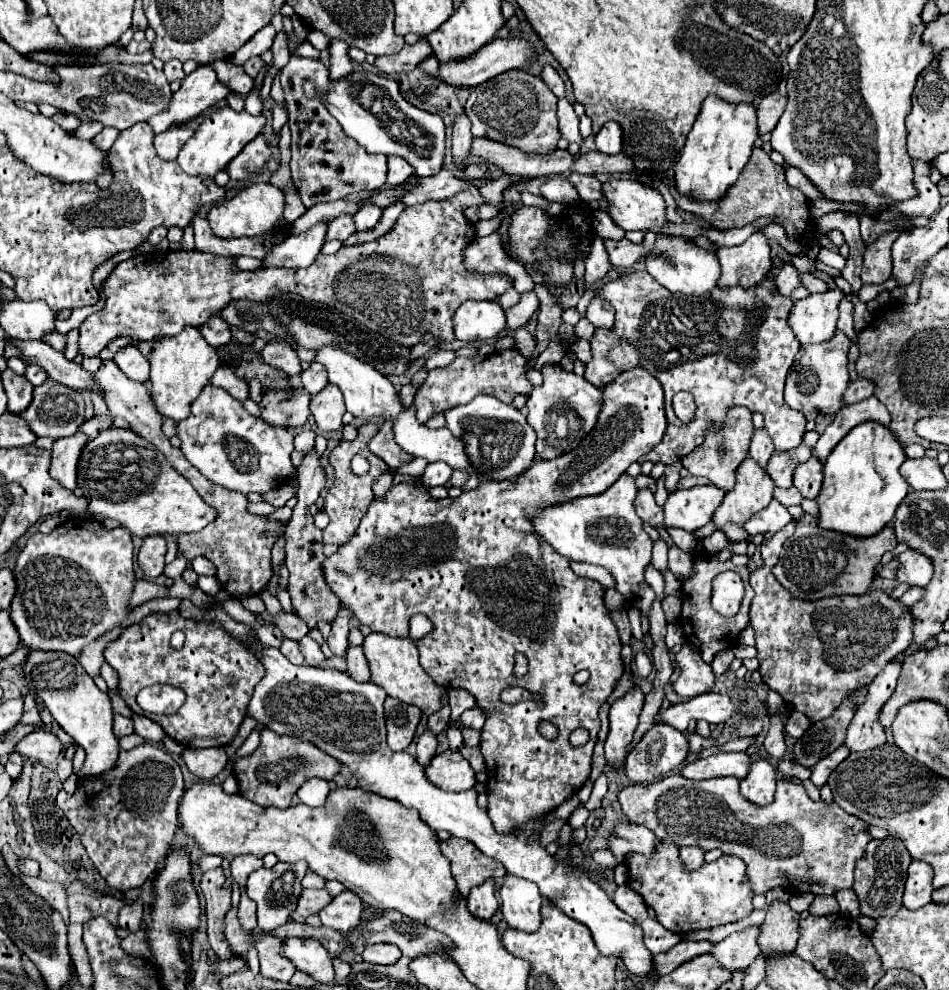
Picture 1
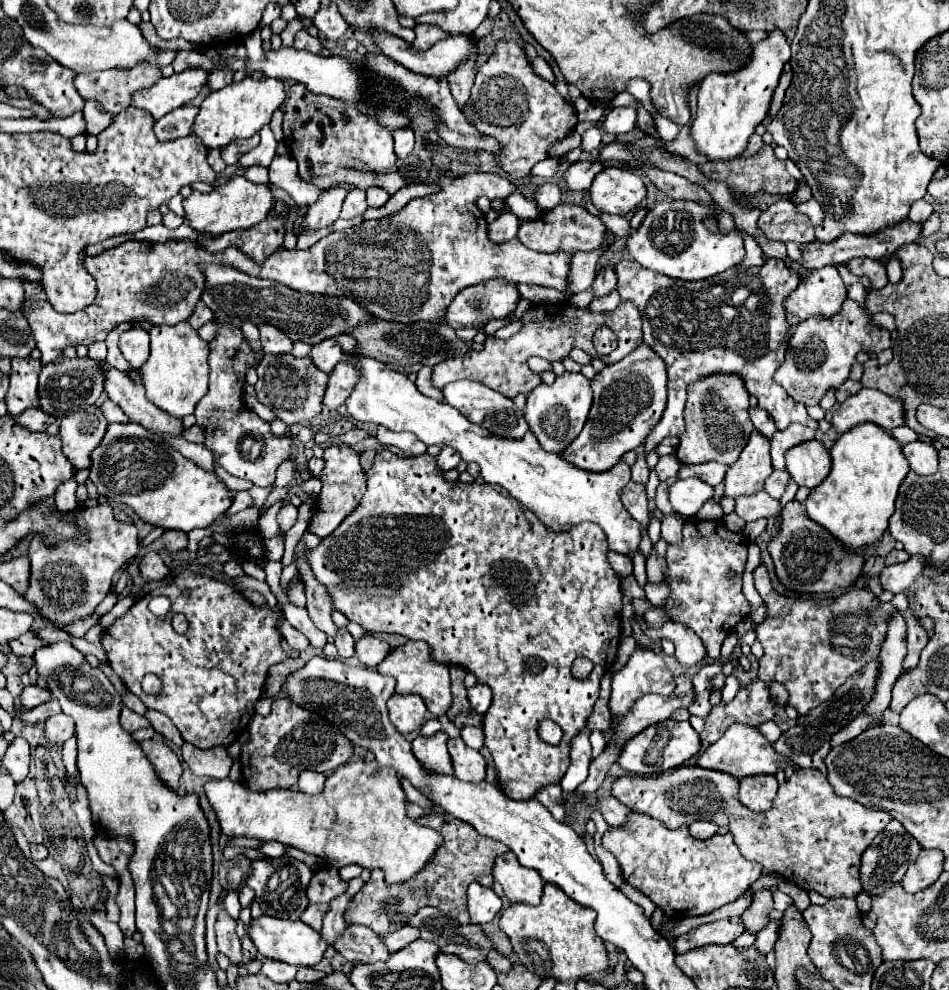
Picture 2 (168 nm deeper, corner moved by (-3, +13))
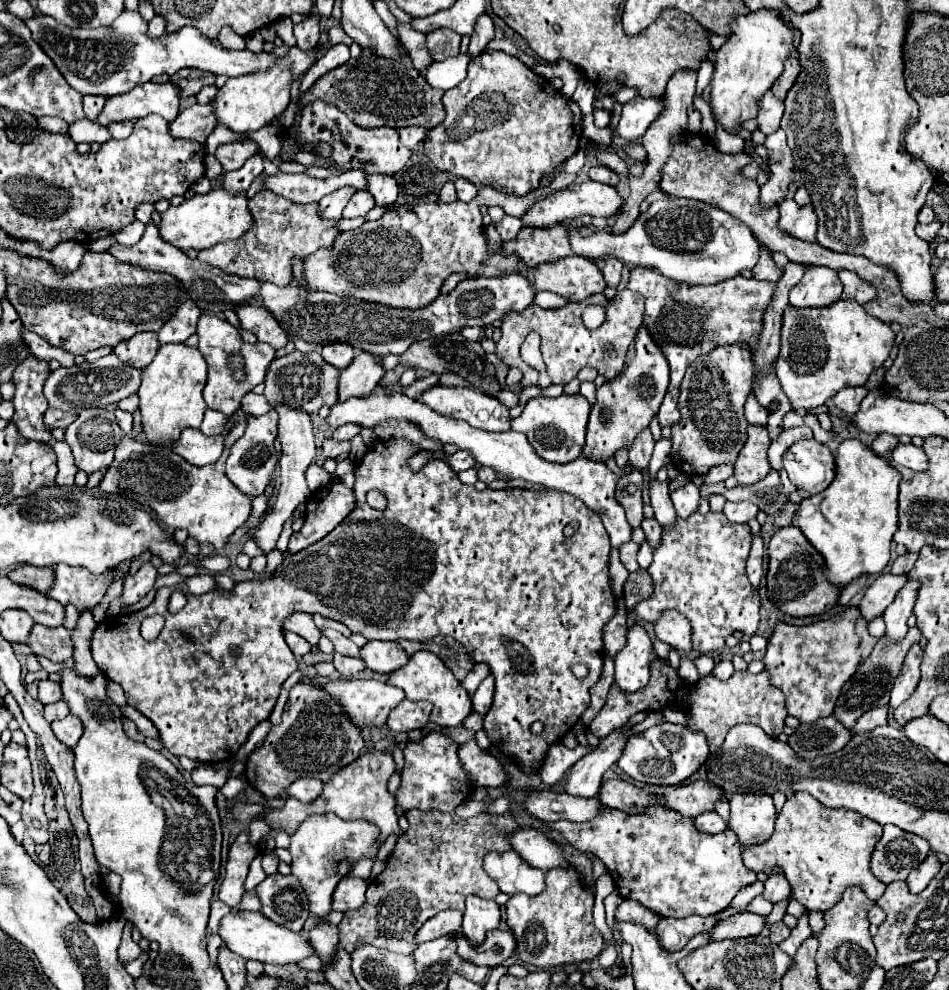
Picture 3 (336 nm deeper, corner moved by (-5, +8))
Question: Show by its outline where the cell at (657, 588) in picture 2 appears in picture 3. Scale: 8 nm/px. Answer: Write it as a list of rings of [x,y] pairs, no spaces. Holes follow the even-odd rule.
[[[638,570],[636,574],[630,574],[630,578],[624,584],[624,600],[626,600],[626,608],[630,610],[632,606],[636,606],[642,600],[648,600],[652,596],[652,578],[646,570]]]

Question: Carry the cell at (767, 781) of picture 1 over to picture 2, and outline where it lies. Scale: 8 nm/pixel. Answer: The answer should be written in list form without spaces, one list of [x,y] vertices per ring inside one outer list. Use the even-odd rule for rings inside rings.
[[[756,775],[748,779],[740,779],[740,803],[750,811],[768,811],[778,791],[778,781],[772,775]]]

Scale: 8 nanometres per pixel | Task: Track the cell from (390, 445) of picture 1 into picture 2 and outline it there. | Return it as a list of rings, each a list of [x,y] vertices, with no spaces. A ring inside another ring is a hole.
[[[352,429],[352,431],[348,431],[348,433],[344,433],[344,435],[340,435],[338,439],[342,441],[342,443],[346,443],[346,445],[356,445],[356,443],[360,443],[364,437],[368,437],[368,433],[364,431],[364,429]]]

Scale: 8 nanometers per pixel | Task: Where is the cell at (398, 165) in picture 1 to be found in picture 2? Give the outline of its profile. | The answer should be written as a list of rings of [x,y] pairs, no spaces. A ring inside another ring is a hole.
[[[404,127],[402,131],[394,131],[394,143],[396,143],[398,159],[406,159],[414,147],[414,131],[410,127]]]

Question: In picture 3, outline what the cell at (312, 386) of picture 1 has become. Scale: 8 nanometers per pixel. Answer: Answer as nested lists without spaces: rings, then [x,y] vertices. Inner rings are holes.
[[[338,342],[338,344],[328,344],[328,346],[322,348],[322,358],[324,358],[328,364],[332,364],[334,368],[340,368],[340,370],[346,368],[346,366],[352,362],[354,356],[356,356],[354,346],[342,344],[342,342]]]

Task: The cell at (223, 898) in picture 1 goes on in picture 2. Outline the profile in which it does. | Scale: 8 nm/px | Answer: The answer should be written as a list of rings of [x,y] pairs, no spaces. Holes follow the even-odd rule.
[[[226,909],[220,911],[216,921],[216,943],[218,951],[224,953],[230,959],[230,963],[234,965],[242,963],[242,949],[240,949],[240,939],[236,935],[236,921],[226,913]]]

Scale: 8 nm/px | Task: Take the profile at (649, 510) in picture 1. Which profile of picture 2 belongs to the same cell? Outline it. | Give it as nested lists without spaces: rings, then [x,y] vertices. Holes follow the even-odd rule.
[[[640,451],[636,455],[636,463],[632,465],[632,479],[638,481],[638,483],[646,483],[648,481],[648,473],[650,473],[650,469],[646,465],[646,453]]]

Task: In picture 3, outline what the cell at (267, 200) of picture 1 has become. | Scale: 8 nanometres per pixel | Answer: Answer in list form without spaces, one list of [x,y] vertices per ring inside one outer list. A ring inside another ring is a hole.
[[[218,188],[208,194],[194,194],[190,200],[184,200],[180,206],[170,206],[166,212],[162,212],[160,236],[180,250],[188,248],[204,250],[212,248],[218,242],[244,236],[252,226],[254,226],[254,216],[250,214],[246,192],[230,194],[228,190]]]

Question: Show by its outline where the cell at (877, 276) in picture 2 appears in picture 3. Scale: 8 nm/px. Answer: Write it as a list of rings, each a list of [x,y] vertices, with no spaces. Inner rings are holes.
[[[840,270],[838,276],[840,276],[840,282],[844,286],[842,298],[858,300],[858,304],[866,304],[866,302],[874,300],[876,288],[870,282],[866,282],[864,278],[860,280],[860,276],[856,276],[856,272],[852,272],[852,270]]]

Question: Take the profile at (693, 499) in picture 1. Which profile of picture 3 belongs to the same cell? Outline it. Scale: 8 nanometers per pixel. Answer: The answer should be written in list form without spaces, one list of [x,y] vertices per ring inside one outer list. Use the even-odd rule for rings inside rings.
[[[688,482],[686,486],[674,490],[670,496],[672,496],[672,502],[674,502],[676,514],[680,518],[688,518],[690,514],[694,514],[698,510],[698,504],[700,504],[700,488],[696,484]]]

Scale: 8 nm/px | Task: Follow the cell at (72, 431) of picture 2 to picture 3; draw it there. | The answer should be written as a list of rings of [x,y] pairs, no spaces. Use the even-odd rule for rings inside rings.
[[[90,408],[88,412],[80,412],[78,418],[66,428],[66,434],[64,434],[64,440],[72,448],[76,466],[80,470],[84,470],[86,474],[108,468],[112,464],[112,460],[114,460],[114,444],[118,444],[120,438],[122,438],[122,430],[118,428],[114,412],[108,412],[104,408],[102,410]]]

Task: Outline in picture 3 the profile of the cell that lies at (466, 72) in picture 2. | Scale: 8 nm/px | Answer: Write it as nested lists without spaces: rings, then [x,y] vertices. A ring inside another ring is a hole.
[[[482,14],[480,18],[478,18],[478,24],[474,26],[474,32],[472,32],[472,36],[470,36],[470,48],[468,48],[468,56],[474,60],[474,58],[478,58],[484,50],[486,50],[486,46],[488,46],[488,42],[494,38],[494,22],[492,22],[492,18],[488,16],[488,14]]]

